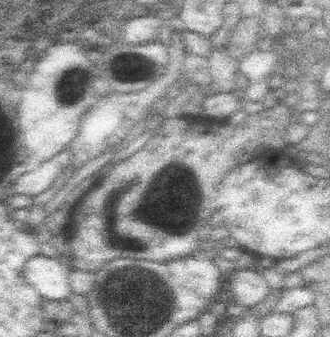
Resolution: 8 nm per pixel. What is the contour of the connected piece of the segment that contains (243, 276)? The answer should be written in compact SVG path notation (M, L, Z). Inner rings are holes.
M253 267L230 270L228 280L236 304L244 307L244 310L260 305L270 294L266 279Z

